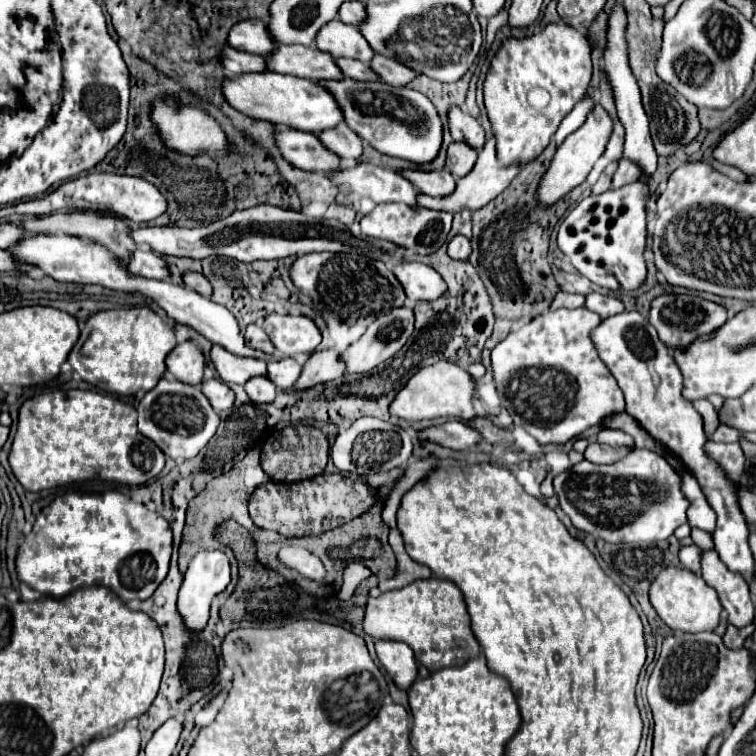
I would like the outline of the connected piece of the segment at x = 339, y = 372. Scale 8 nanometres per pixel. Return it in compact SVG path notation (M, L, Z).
M325 349L325 351L315 351L307 363L303 365L303 373L299 381L295 383L295 389L307 389L317 383L333 381L343 377L345 363L341 361L341 353L335 349Z

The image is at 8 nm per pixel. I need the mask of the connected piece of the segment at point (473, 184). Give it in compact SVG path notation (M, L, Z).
M489 139L483 149L479 151L479 159L475 163L475 167L461 179L457 179L455 183L455 191L451 195L445 195L445 197L431 197L431 195L425 195L425 193L419 193L417 195L417 205L419 207L427 207L427 209L435 209L435 211L463 211L463 209L469 209L469 211L475 211L483 205L487 205L491 199L495 199L495 195L499 195L501 191L505 191L511 183L511 179L519 173L519 165L513 165L513 167L499 167L497 163L497 157L495 157L495 139Z

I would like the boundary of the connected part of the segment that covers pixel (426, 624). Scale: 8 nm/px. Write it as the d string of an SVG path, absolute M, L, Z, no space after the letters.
M419 579L403 589L381 593L377 599L369 599L365 607L363 631L373 641L389 639L407 643L415 659L431 673L445 667L461 667L469 659L481 653L481 645L471 631L469 613L461 591L455 583L445 579Z

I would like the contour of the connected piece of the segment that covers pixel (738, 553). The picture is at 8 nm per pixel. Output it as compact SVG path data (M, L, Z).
M623 311L619 315L611 315L603 319L593 331L591 341L601 357L601 361L609 367L611 375L617 379L621 391L625 393L625 411L639 421L639 425L661 445L665 445L671 453L675 453L685 469L697 479L703 495L709 505L717 513L717 527L713 533L713 543L727 567L731 571L741 573L751 579L755 573L755 561L751 559L751 551L747 547L747 521L739 507L737 487L725 475L725 471L705 453L707 435L703 431L703 419L695 411L693 403L681 395L683 379L681 371L673 359L671 349L657 337L655 327L637 311Z

